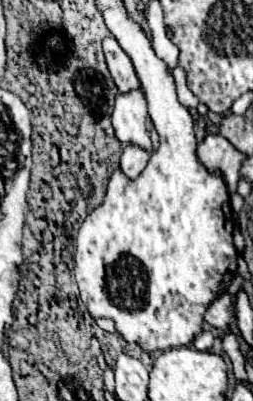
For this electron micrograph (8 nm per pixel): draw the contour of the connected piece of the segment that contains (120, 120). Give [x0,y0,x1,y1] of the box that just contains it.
[113,91,153,151]

